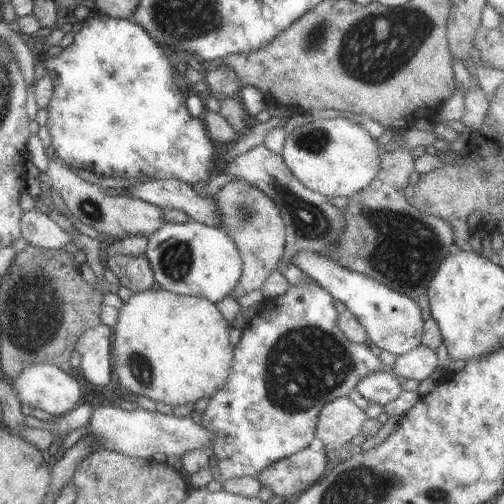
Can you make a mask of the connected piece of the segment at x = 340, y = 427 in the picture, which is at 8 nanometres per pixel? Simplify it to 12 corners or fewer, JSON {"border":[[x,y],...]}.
{"border":[[350,397],[320,410],[316,437],[340,448],[361,433],[366,412]]}

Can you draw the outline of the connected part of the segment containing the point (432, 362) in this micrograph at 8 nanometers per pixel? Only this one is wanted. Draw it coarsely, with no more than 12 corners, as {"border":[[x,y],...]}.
{"border":[[420,344],[397,356],[396,376],[420,382],[438,369],[435,350]]}

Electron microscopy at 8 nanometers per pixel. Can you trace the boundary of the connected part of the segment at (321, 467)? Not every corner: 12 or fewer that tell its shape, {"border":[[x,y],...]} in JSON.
{"border":[[303,448],[256,480],[275,496],[305,492],[326,474],[324,450]]}

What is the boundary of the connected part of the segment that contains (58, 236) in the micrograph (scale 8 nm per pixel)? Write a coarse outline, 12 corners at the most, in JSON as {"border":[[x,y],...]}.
{"border":[[49,214],[22,215],[26,242],[45,249],[62,249],[72,240]]}

